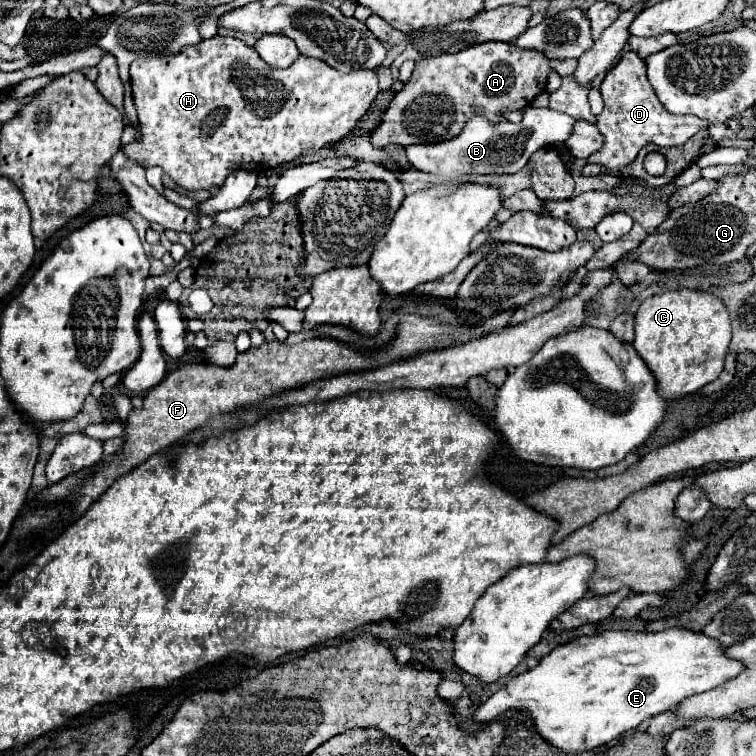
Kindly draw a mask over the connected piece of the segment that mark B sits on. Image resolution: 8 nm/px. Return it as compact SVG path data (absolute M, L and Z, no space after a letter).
M528 106L526 120L520 124L504 122L504 124L494 126L494 124L488 124L488 120L472 118L464 126L460 136L440 142L440 144L406 146L406 156L414 168L438 174L444 180L454 180L460 174L470 174L470 172L514 174L528 164L530 156L536 150L556 144L556 142L564 142L570 136L570 132L572 132L572 116L566 116L566 114L550 110L550 108Z

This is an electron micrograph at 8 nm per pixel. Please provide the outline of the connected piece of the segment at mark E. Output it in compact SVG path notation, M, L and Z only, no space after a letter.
M668 628L664 632L632 632L608 630L594 636L580 636L564 646L554 648L544 656L536 668L510 678L496 694L492 694L476 712L476 722L492 722L506 710L528 710L536 730L562 752L584 752L618 738L626 730L634 730L642 720L674 710L688 696L712 690L722 682L744 672L746 664L726 656L726 648L706 636L688 628Z

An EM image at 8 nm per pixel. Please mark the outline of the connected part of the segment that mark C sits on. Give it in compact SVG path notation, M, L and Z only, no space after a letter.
M678 288L646 298L636 312L634 348L658 378L664 398L680 398L716 380L732 338L730 314L712 292Z

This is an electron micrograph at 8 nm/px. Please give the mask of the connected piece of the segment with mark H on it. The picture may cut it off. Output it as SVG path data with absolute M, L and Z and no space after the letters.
M212 36L196 48L184 48L168 60L134 60L130 66L132 96L140 120L140 138L122 146L122 154L142 168L160 166L186 190L212 190L234 170L266 172L296 160L302 152L320 150L350 134L378 94L378 74L370 68L340 72L324 60L300 56L286 70L268 66L246 42Z

